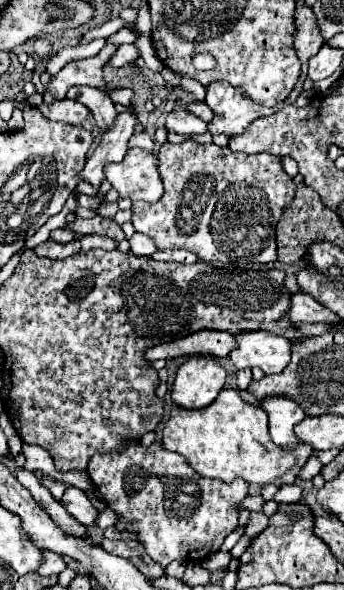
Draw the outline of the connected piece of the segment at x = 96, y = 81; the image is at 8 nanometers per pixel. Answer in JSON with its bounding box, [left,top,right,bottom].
[43,45,119,103]

